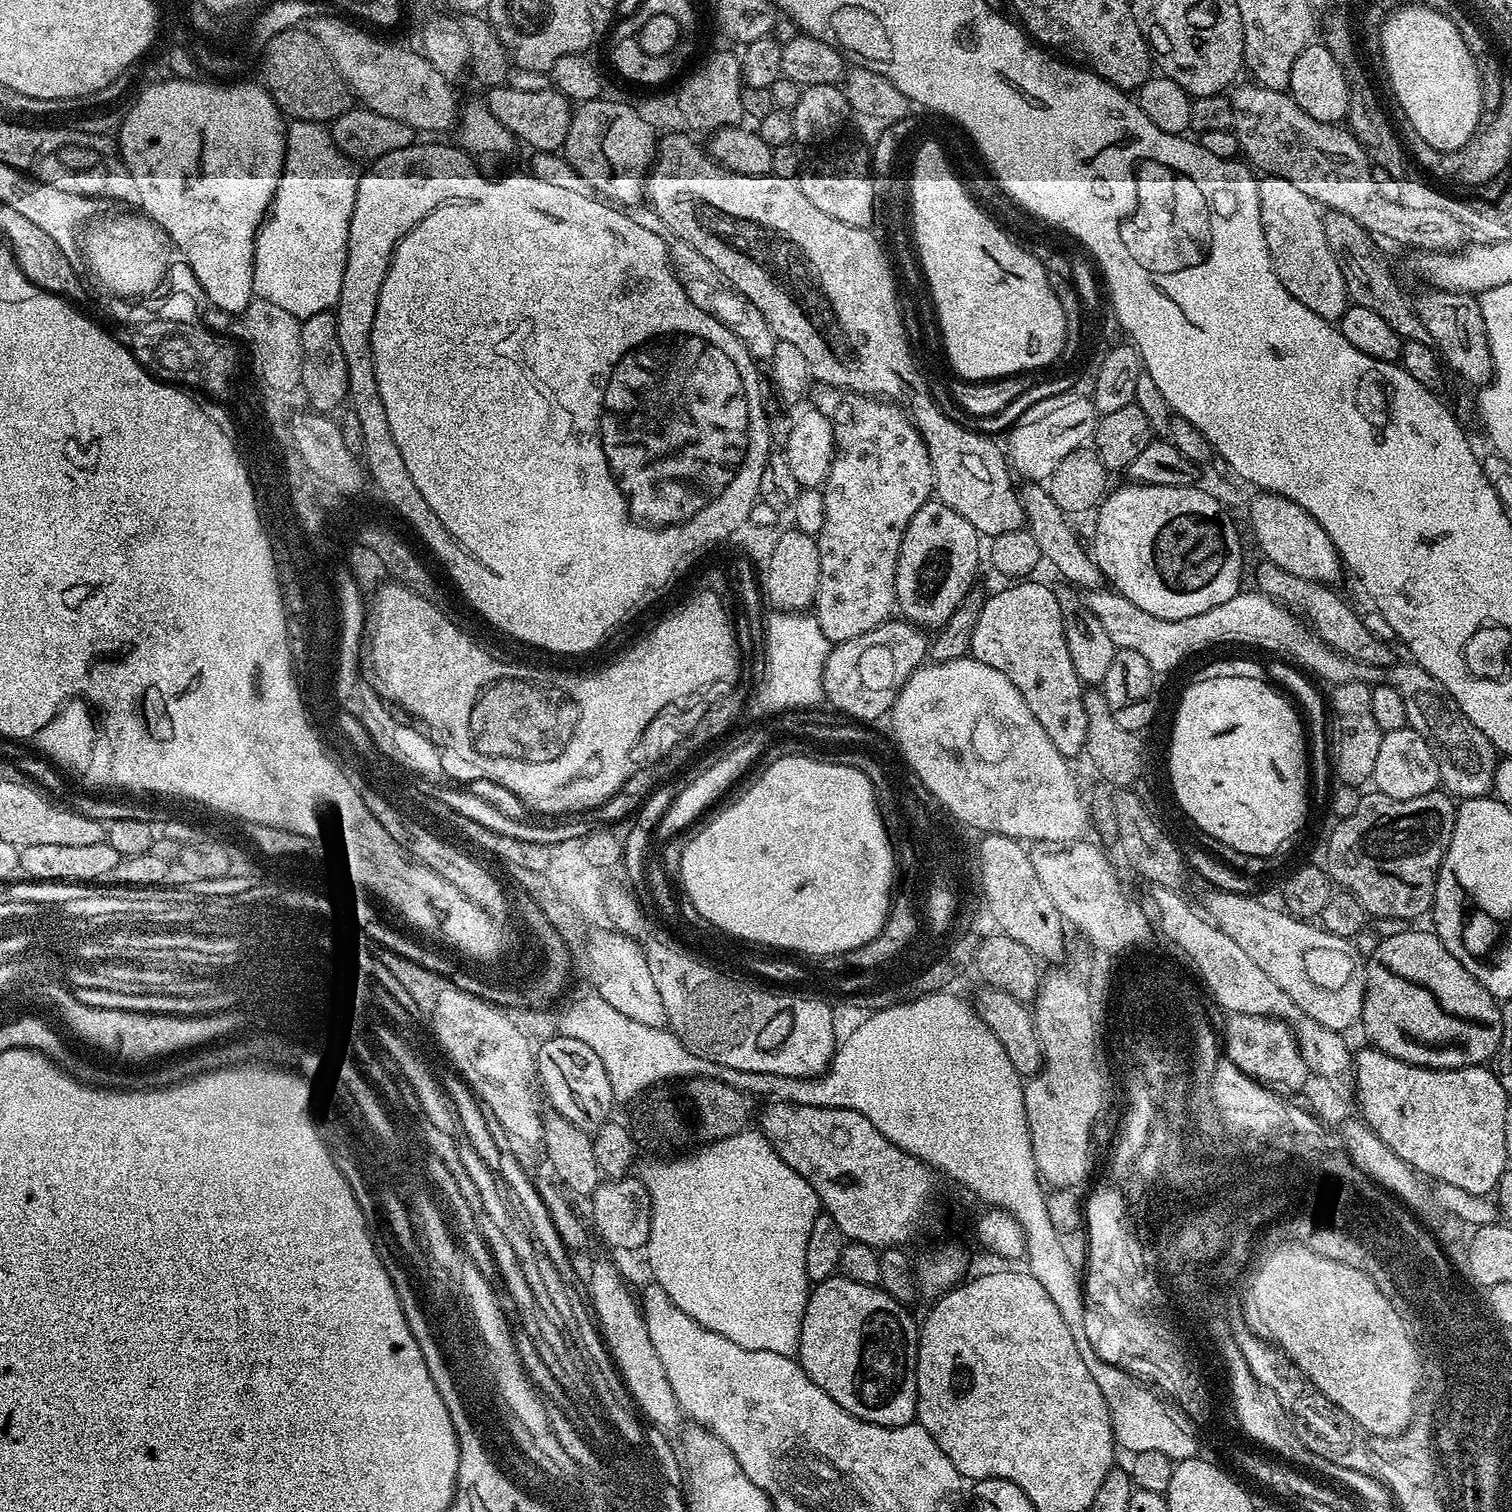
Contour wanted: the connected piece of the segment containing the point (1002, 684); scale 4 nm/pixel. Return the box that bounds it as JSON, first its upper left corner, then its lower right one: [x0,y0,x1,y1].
[891,654,1090,845]

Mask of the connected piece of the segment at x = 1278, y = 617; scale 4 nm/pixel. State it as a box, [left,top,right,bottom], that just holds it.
[1086,590,1377,685]

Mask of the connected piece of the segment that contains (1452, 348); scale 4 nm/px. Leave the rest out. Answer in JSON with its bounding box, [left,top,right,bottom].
[1414,290,1492,386]

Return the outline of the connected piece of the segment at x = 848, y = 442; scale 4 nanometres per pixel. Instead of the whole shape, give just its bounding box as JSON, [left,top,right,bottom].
[814,386,933,645]

